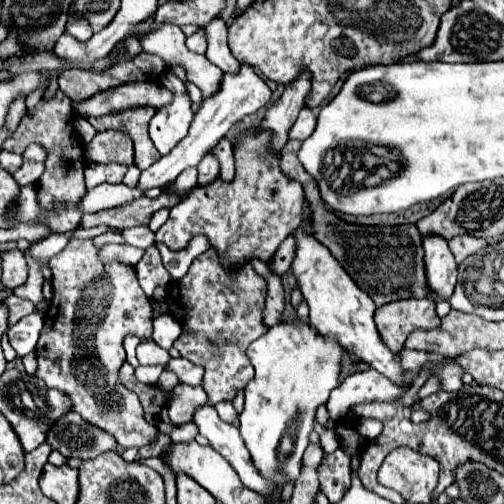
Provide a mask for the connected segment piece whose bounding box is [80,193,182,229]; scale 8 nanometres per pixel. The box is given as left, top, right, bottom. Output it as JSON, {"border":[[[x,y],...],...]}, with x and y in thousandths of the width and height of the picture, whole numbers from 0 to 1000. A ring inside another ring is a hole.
{"border":[[[321,383],[313,395],[294,395],[294,391],[274,391],[250,407],[214,415],[214,419],[198,419],[198,423],[183,423],[183,427],[167,427],[159,435],[159,450],[179,454],[179,450],[194,450],[194,446],[214,446],[214,450],[234,450],[234,454],[254,454],[254,450],[270,450],[270,446],[294,446],[302,423],[310,423],[317,411],[341,411],[357,399],[357,387],[329,387]]]}

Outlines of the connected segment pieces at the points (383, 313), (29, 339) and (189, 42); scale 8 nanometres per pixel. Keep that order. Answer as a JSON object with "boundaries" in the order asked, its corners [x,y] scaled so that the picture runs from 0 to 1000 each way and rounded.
{"boundaries":[[[[857,593],[782,597],[778,605],[758,605],[742,621],[742,637],[758,677],[770,681],[782,700],[802,692],[802,677],[817,657],[861,653],[873,645]]],[[[67,617],[56,629],[40,633],[28,649],[16,653],[20,681],[24,681],[28,696],[36,700],[36,708],[48,708],[48,704],[67,696],[75,669],[79,669],[79,657],[83,657],[83,645],[87,645],[83,625],[75,617]]],[[[389,62],[385,69],[377,69],[369,77],[369,93],[381,101],[381,105],[409,105],[409,73],[405,73],[405,62]]]]}

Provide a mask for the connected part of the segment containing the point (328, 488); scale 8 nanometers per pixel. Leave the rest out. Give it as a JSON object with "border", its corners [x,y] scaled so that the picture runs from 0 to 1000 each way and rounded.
{"border":[[[667,891],[631,927],[631,946],[635,970],[647,978],[655,998],[671,998],[694,970],[694,907],[679,891]]]}

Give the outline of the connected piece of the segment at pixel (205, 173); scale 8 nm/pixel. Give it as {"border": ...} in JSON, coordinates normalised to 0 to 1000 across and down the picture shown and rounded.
{"border":[[[413,304],[397,327],[393,327],[393,367],[413,367],[433,351],[433,319],[421,312],[421,304]]]}

